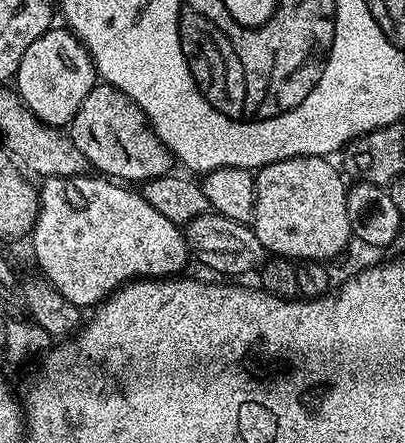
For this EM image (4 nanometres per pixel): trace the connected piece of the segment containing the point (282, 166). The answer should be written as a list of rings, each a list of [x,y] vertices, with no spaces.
[[[290,157],[269,163],[255,173],[253,228],[257,239],[261,239],[261,247],[267,250],[268,254],[294,259],[299,263],[331,263],[347,244],[352,244],[353,234],[347,206],[349,185],[344,174],[338,168],[335,170],[329,162],[327,157]]]

